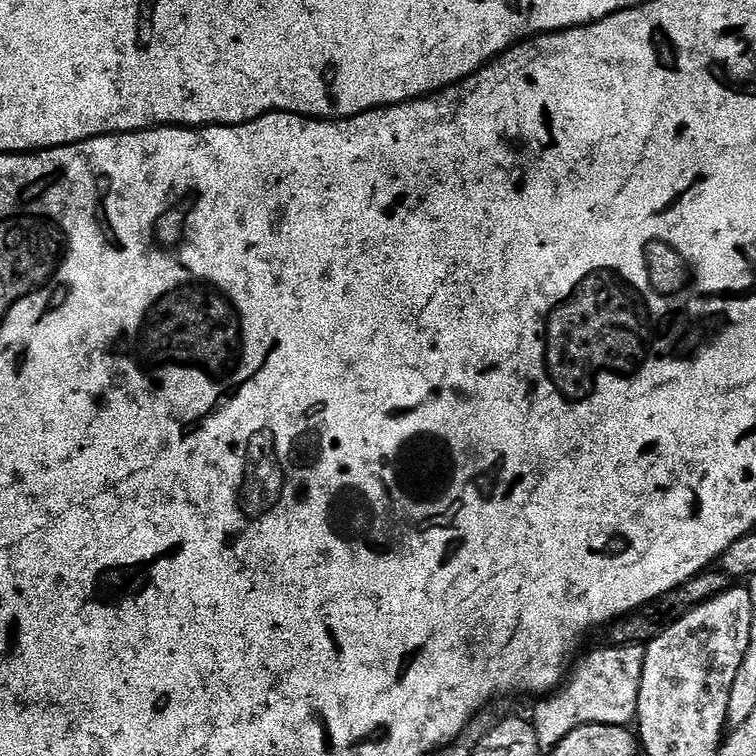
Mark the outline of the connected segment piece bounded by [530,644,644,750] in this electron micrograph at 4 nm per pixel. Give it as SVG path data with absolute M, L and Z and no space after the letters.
M621 644L619 646L603 646L597 652L592 652L580 665L571 669L566 683L559 690L545 695L544 700L530 713L532 728L538 734L541 749L551 750L570 734L570 730L578 730L578 726L587 724L622 724L631 725L636 719L638 694L644 669L644 648L638 644Z

